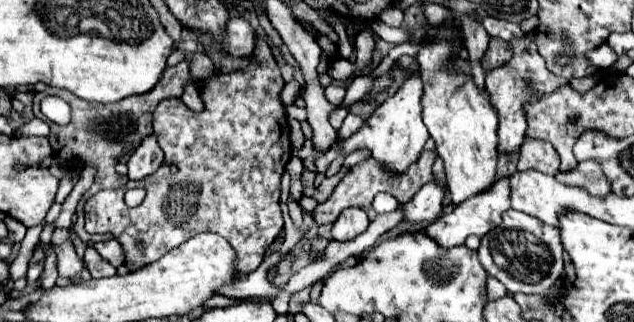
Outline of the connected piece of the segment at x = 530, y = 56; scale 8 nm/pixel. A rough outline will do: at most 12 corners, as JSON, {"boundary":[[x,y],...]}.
{"boundary":[[511,40],[513,58],[485,76],[499,116],[499,154],[525,140],[529,84],[553,92],[561,76],[545,68],[537,46]]}

